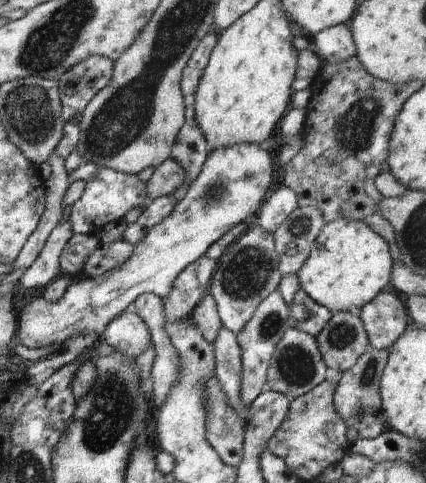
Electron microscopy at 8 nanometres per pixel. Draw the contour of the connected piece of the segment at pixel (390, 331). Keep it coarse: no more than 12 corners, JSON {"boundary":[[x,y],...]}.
{"boundary":[[390,289],[360,310],[370,347],[388,350],[406,327]]}

